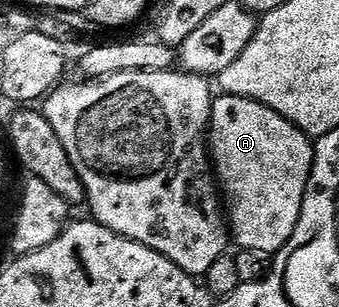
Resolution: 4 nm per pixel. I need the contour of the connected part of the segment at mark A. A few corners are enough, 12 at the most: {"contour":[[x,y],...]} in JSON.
{"contour":[[217,95],[210,159],[237,249],[290,242],[314,144]]}

